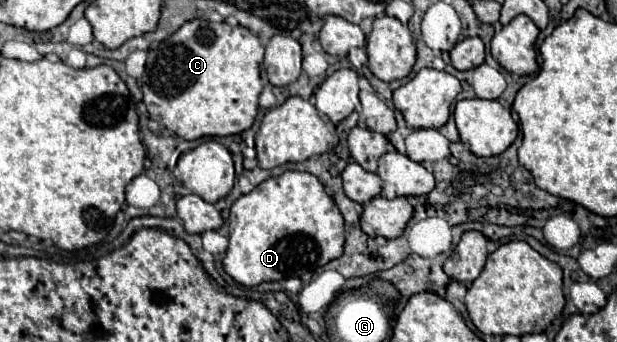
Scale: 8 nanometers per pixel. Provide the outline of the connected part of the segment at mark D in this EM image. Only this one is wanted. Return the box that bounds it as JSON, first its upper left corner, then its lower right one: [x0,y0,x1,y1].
[225,172,345,286]

